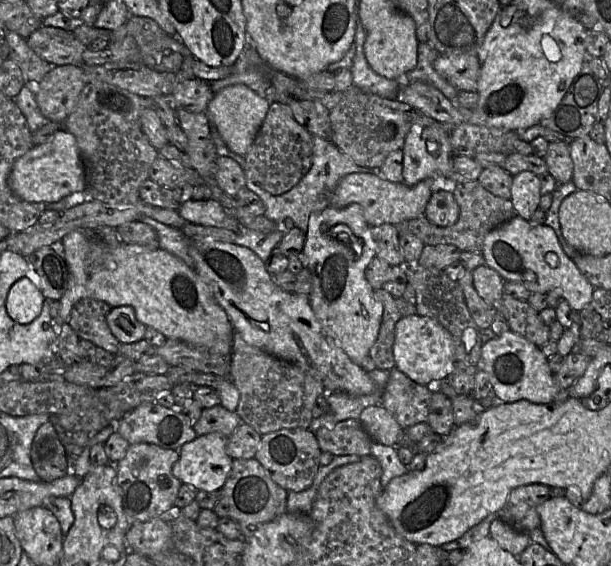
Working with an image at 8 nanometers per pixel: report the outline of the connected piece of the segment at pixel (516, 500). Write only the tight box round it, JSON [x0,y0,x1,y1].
[497,483,550,534]

